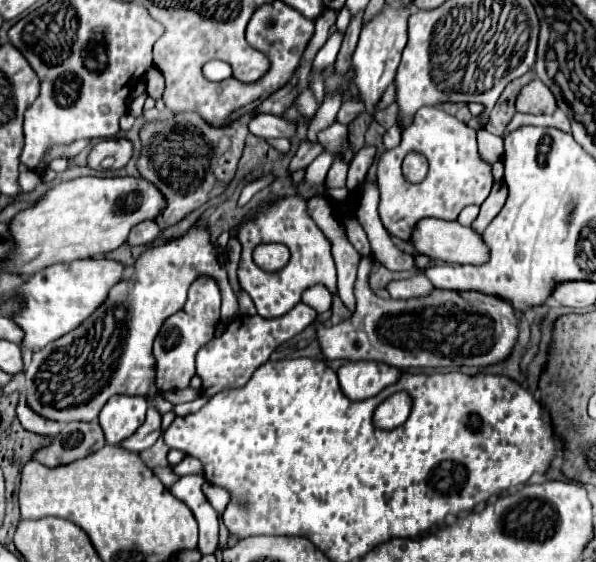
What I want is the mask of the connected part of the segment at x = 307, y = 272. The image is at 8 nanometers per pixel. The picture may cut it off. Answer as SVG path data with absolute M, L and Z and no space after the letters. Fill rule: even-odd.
M281 197L277 201L265 201L255 207L237 227L237 237L243 245L237 279L239 285L251 295L257 313L261 317L281 317L291 311L299 301L305 289L313 285L323 285L329 289L331 295L337 291L337 273L335 263L331 257L331 243L311 219L307 211L307 201L301 197ZM259 243L283 243L291 251L289 263L279 271L263 271L251 259L253 249Z

